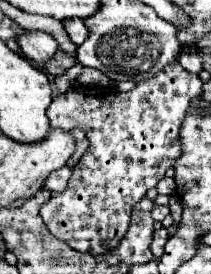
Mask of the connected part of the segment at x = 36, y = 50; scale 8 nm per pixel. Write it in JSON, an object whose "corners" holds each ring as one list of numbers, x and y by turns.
{"corners":[[27,30,25,36,19,36,17,42,19,42,25,58,29,58,35,64,47,64,49,60,53,60,53,56,57,54,57,48,59,48,57,40,47,32]]}

